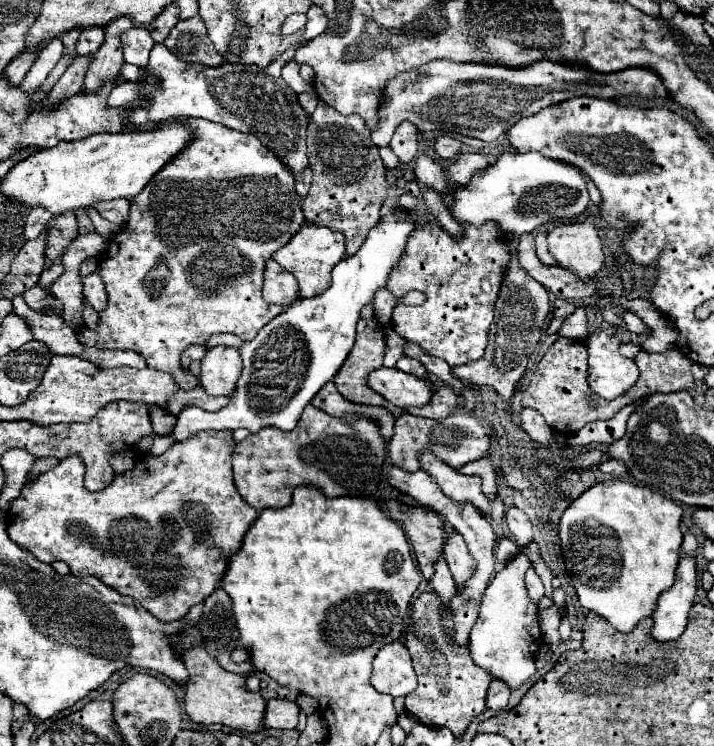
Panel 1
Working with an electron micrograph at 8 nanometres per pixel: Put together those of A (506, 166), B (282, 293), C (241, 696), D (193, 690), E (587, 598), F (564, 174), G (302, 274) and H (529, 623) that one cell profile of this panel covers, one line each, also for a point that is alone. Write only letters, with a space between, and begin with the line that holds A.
A F
B
C D
E
G
H

